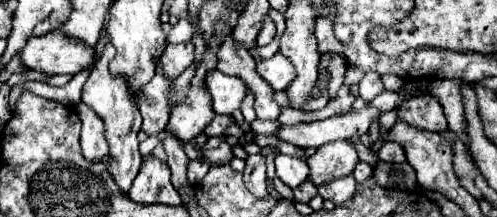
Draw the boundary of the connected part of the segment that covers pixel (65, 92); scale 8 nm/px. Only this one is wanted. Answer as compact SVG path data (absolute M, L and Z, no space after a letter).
M88 70L86 72L78 72L66 86L48 86L48 84L42 84L42 82L38 81L26 81L23 84L23 88L34 92L34 94L46 96L50 100L56 100L60 104L66 104L66 106L74 108L80 102L80 92L84 88L86 76L88 76Z

